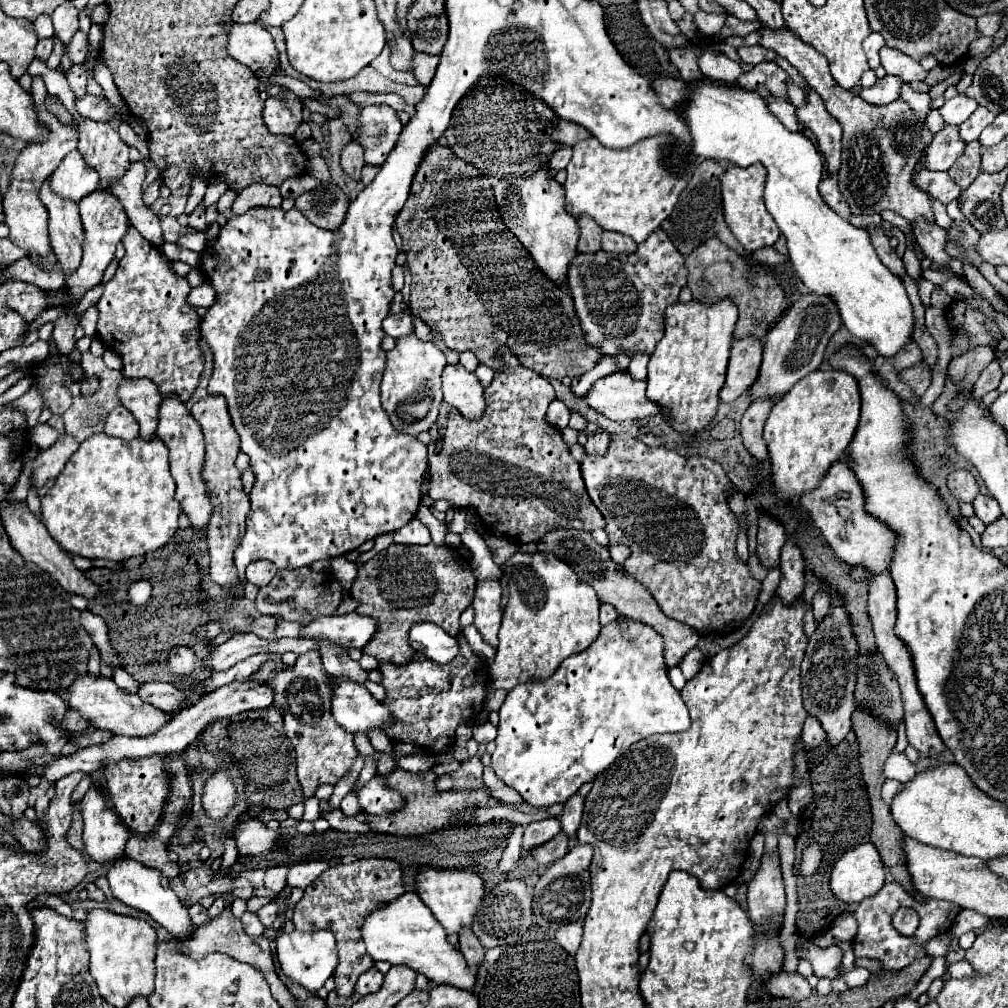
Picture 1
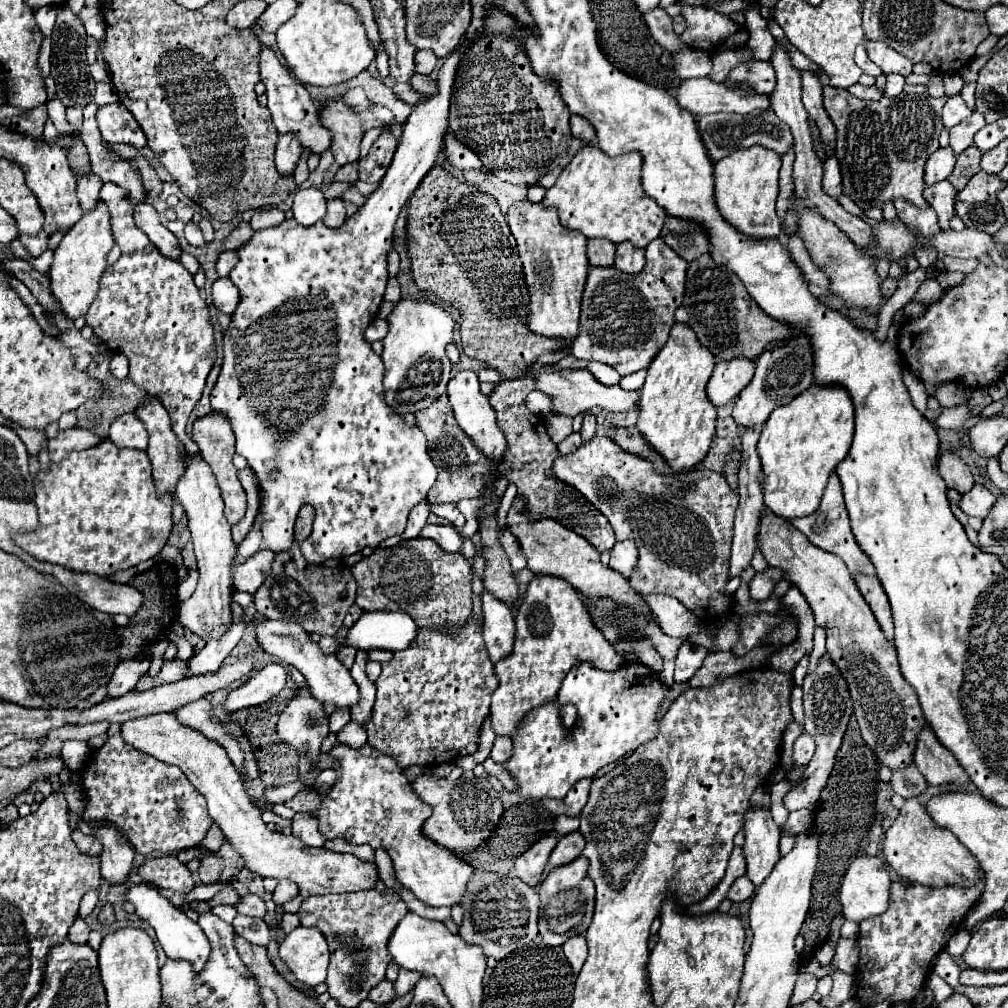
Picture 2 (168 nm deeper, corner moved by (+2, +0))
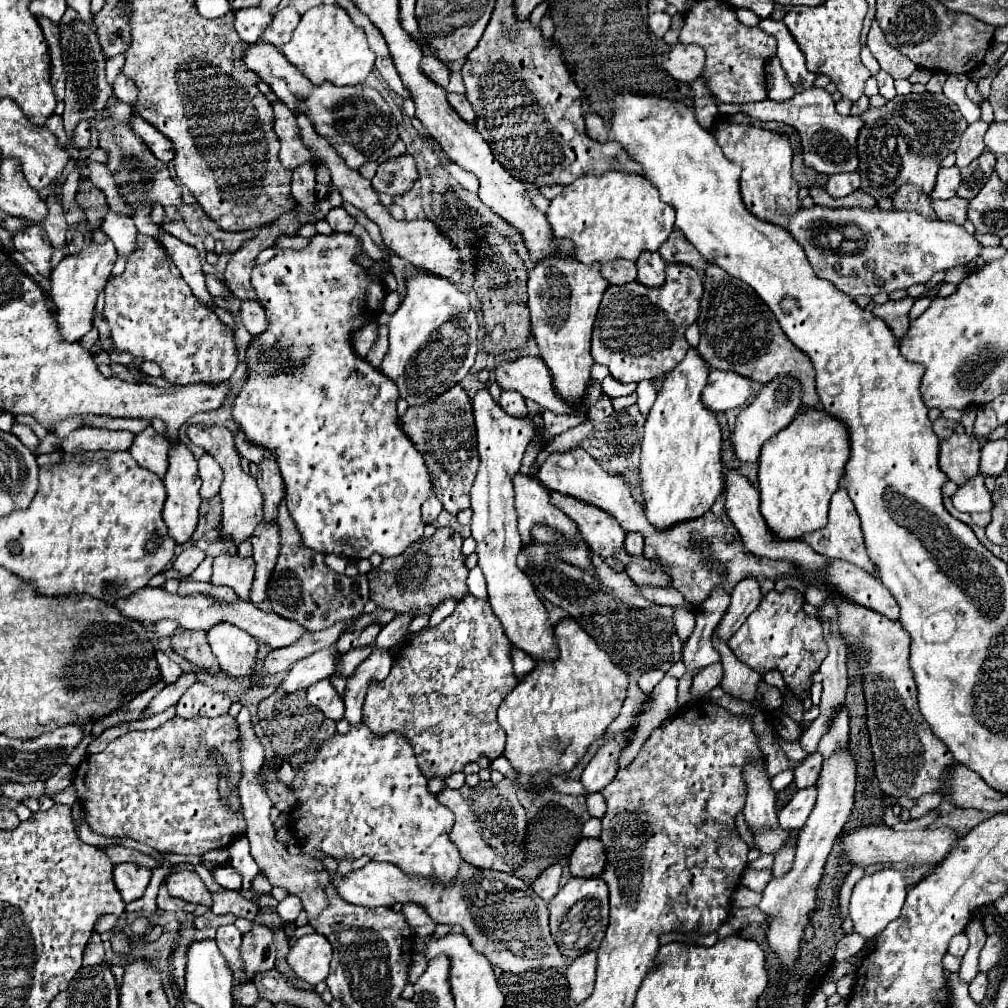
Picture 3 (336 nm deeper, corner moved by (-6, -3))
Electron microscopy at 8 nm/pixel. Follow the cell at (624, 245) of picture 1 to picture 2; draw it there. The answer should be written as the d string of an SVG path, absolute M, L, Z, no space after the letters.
M619 242L615 246L615 268L627 274L637 274L645 264L645 252L631 242Z

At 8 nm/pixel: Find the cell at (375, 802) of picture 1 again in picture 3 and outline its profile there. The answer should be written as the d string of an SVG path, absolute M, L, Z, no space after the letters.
M351 725L347 733L331 735L321 741L313 761L295 769L295 779L287 785L295 793L295 805L289 813L289 829L299 841L305 855L321 853L321 857L357 859L369 855L371 861L395 863L409 875L437 877L453 885L461 855L449 841L449 831L455 825L453 813L443 807L433 793L427 789L427 777L421 773L413 747L401 733L375 735L367 725Z

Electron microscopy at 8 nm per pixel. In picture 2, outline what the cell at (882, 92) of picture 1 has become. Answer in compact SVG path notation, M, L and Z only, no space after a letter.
M855 84L853 88L847 88L853 96L861 98L861 100L881 100L883 98L883 90L877 88L877 86L861 86L861 84Z

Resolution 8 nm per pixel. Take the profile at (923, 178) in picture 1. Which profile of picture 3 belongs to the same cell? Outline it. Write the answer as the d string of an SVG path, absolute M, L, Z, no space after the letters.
M957 195L951 199L945 199L945 201L933 201L937 219L953 221L957 225L963 225L967 221L967 205L969 205L969 201L957 197Z

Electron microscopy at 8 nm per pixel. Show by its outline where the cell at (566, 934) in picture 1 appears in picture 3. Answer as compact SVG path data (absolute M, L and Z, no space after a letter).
M585 953L569 965L565 977L567 977L567 991L569 991L571 1001L581 1003L593 993L595 969L597 969L597 955L595 953Z

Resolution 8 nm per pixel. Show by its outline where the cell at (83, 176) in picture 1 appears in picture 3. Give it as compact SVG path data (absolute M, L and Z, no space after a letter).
M109 211L101 225L101 231L115 243L119 255L129 257L137 249L137 233L139 231L131 217L115 215L113 211Z

